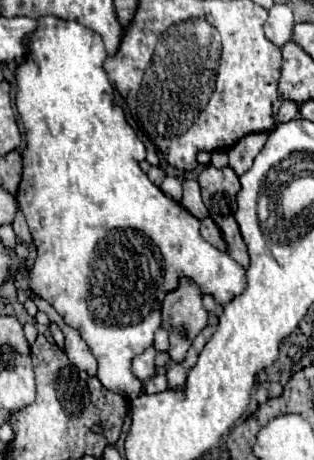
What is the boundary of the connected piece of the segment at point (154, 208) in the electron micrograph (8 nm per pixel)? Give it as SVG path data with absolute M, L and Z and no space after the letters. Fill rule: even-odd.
M57 16L39 18L39 36L31 42L27 60L17 68L17 110L27 132L17 202L37 246L37 258L29 270L31 288L87 342L97 358L101 384L135 400L143 384L131 372L131 360L153 346L153 334L161 326L163 298L179 288L179 280L191 278L203 296L213 296L221 306L239 296L247 280L239 262L201 236L201 220L165 196L139 168L145 146L127 124L123 110L113 106L113 86L103 70L105 58L103 40L91 28Z

